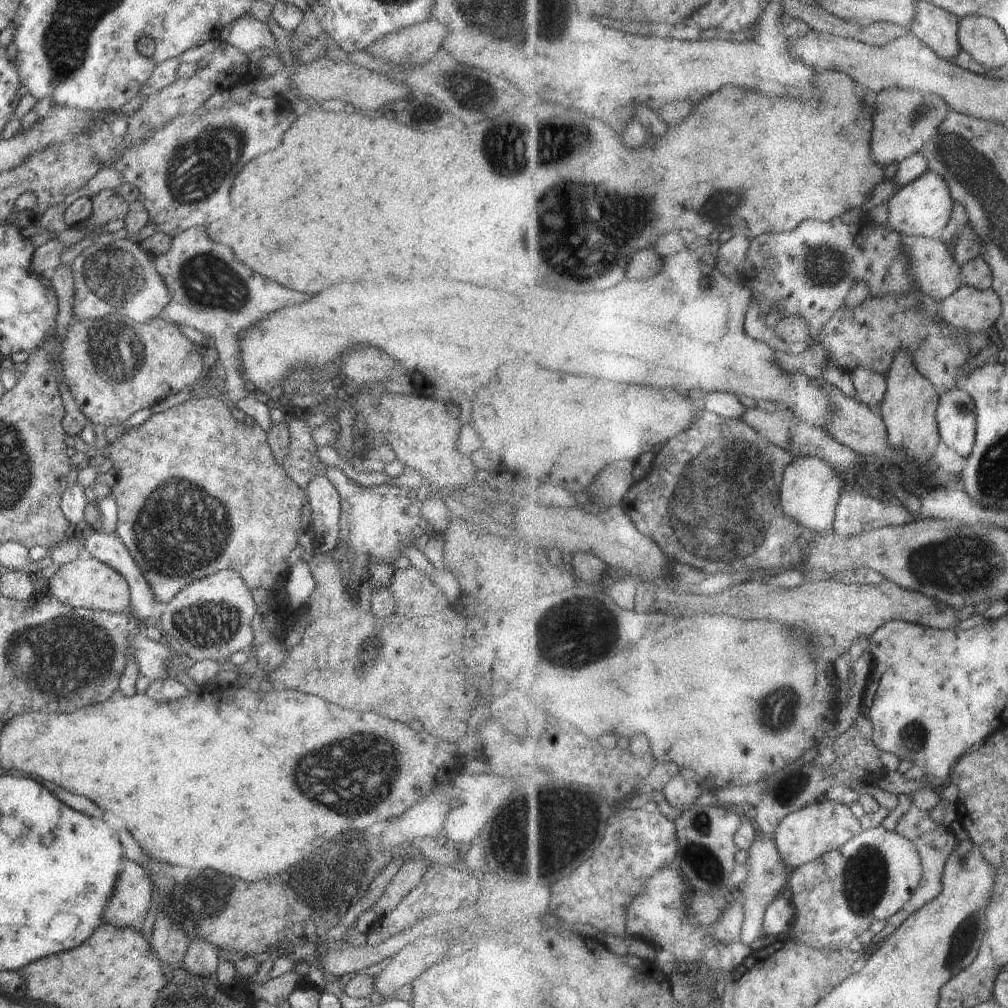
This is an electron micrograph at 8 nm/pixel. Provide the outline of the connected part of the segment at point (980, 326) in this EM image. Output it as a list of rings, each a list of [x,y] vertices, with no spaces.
[[[968,282],[940,303],[940,310],[946,323],[962,332],[981,334],[997,326],[1005,313],[1002,297],[996,289],[978,290]]]

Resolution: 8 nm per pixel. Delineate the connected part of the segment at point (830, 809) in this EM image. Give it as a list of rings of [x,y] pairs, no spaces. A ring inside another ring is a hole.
[[[825,796],[786,817],[782,821],[781,828],[778,829],[775,839],[784,862],[792,870],[795,870],[800,869],[801,866],[809,862],[817,861],[820,857],[824,857],[825,854],[841,849],[850,840],[860,836],[862,832],[860,819],[854,816],[852,808],[846,806],[846,804],[838,804],[829,796]]]

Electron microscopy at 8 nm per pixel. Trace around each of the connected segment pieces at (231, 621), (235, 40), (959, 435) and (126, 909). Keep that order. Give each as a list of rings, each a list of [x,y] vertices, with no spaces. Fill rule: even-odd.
[[[232,570],[216,572],[208,578],[196,580],[188,584],[182,592],[178,592],[170,602],[161,604],[155,624],[161,633],[172,642],[178,642],[182,646],[182,654],[189,662],[203,661],[206,659],[224,662],[231,654],[243,650],[246,652],[254,640],[250,622],[256,614],[256,604],[250,590],[242,582],[242,578]]]
[[[249,14],[234,20],[229,26],[228,44],[244,53],[252,52],[256,48],[276,48],[277,46],[268,25]]]
[[[964,386],[960,390],[952,389],[941,397],[937,417],[943,441],[966,458],[973,456],[977,445],[976,412],[977,402]]]
[[[122,858],[114,894],[104,912],[104,922],[126,928],[147,915],[150,917],[153,897],[154,888],[145,869]]]

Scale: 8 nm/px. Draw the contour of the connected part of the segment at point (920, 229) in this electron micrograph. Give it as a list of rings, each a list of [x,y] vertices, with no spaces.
[[[932,170],[904,188],[889,201],[889,224],[904,236],[941,237],[953,217],[955,205],[953,191],[942,174]]]

